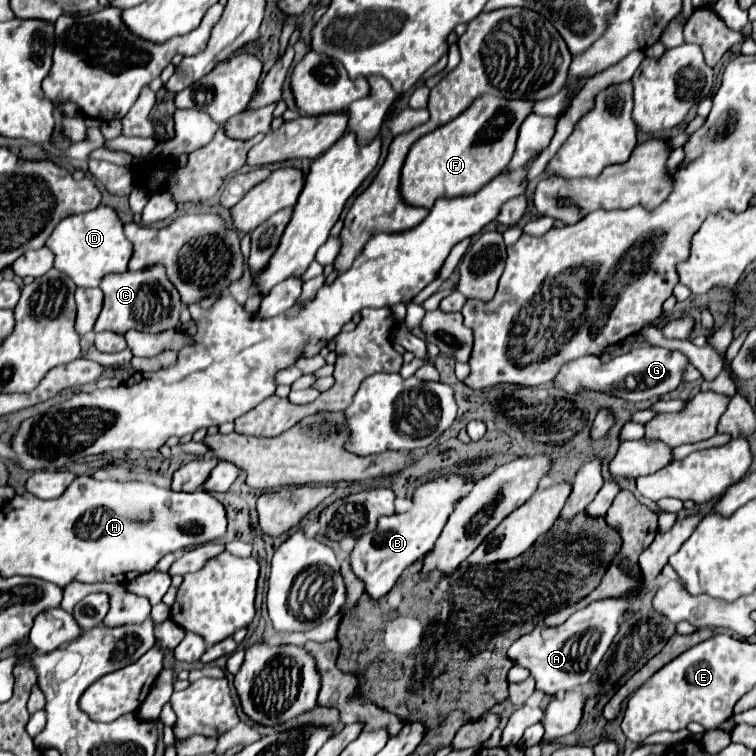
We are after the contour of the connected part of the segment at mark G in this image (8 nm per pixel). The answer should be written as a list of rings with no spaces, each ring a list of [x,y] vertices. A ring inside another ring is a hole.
[[[642,345],[624,355],[618,355],[606,363],[602,363],[600,359],[590,357],[590,355],[580,357],[572,363],[566,363],[558,371],[554,385],[568,395],[574,395],[580,391],[602,391],[602,393],[638,403],[638,401],[646,401],[646,399],[660,397],[664,393],[674,391],[682,383],[682,371],[686,365],[688,365],[688,359],[680,351],[668,351],[664,347]]]

